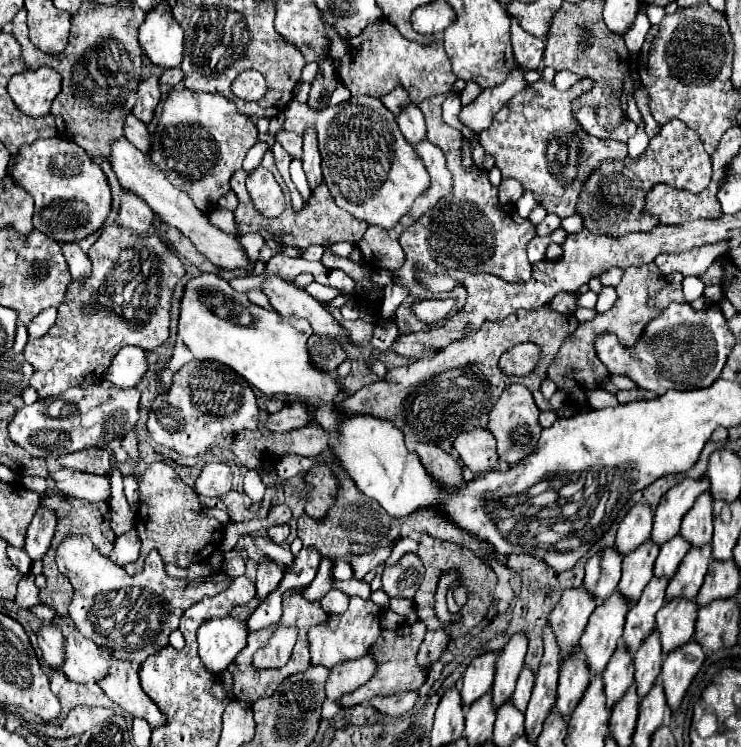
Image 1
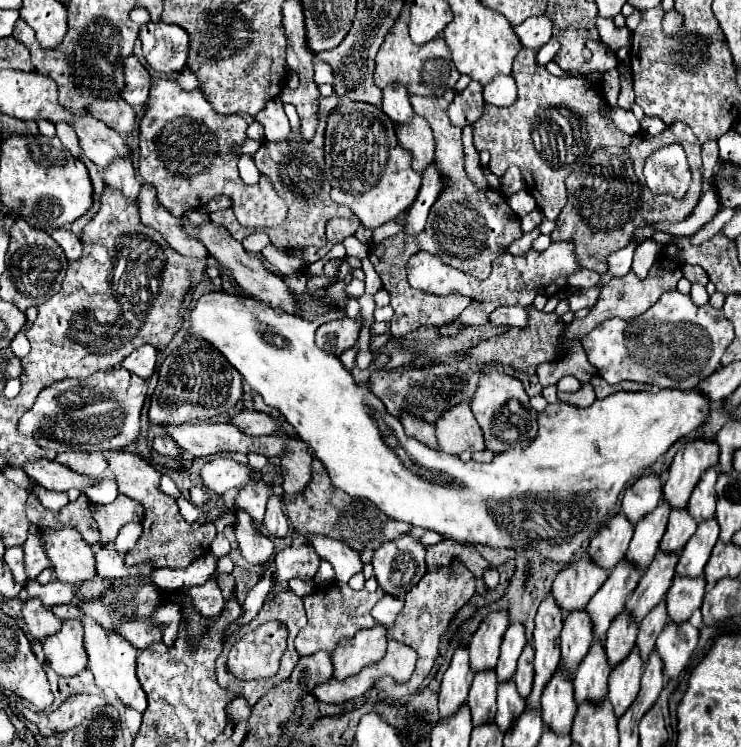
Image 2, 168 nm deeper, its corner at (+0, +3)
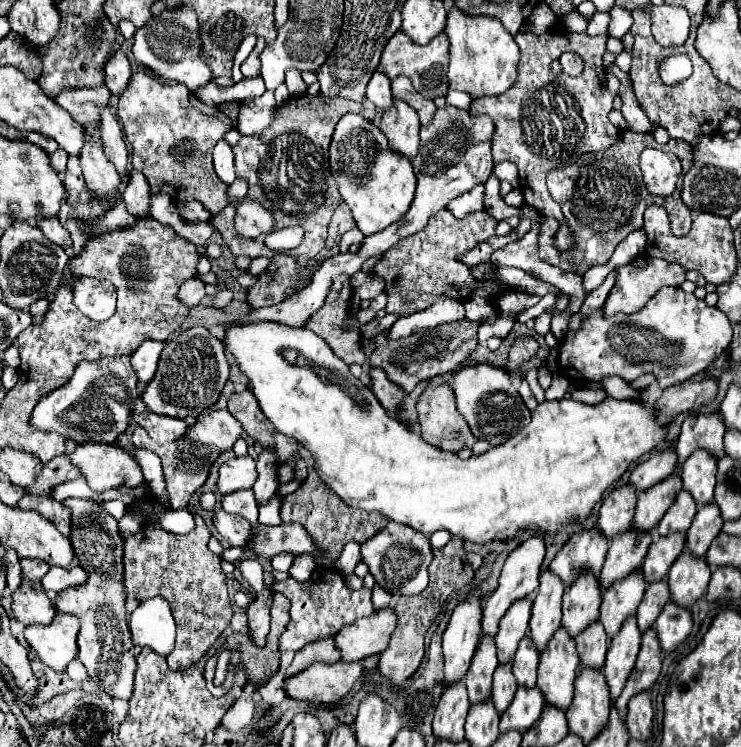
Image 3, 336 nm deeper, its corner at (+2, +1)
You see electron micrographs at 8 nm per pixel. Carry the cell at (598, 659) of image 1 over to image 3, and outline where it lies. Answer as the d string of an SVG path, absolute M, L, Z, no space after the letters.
M632 530L624 534L624 538L612 540L604 568L598 576L600 588L608 590L614 582L624 580L626 576L636 572L648 554L648 546L650 546L650 534L648 538L644 538L644 542L636 542L636 538L632 538Z

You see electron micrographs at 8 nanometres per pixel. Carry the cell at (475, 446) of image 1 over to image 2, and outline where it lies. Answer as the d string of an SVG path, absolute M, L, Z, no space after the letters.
M458 402L454 408L442 412L436 420L436 440L442 452L456 456L464 450L484 450L484 436L468 402Z

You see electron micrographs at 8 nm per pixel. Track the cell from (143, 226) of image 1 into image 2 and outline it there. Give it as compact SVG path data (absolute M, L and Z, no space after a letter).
M114 158L104 170L104 180L108 186L120 190L130 202L136 202L140 192L140 182L136 178L136 170L130 158Z

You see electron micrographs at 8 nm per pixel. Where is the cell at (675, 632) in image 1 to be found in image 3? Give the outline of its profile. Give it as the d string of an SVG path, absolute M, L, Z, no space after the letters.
M684 552L672 564L668 572L670 600L678 606L692 608L696 600L700 600L708 588L712 570L708 570L704 558L692 558L692 554Z

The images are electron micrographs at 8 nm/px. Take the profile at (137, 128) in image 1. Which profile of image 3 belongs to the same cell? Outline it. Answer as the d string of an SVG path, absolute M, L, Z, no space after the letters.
M98 86L98 88L90 88L90 90L86 90L86 88L82 88L82 90L64 90L56 96L56 104L62 106L64 110L68 110L74 120L78 120L82 124L96 124L96 122L100 122L102 110L108 108L110 98L112 98L110 90L106 86Z

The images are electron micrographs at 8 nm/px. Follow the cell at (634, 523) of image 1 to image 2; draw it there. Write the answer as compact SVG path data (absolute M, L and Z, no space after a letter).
M656 474L640 476L622 498L622 512L628 516L632 524L642 520L654 506L658 506L662 498L662 478Z

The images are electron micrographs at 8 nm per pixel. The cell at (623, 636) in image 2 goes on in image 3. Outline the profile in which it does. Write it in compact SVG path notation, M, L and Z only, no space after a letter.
M640 572L632 574L632 578L624 578L624 582L616 582L612 590L604 592L600 606L600 622L606 628L606 634L614 638L624 620L634 616L646 592L646 582Z

